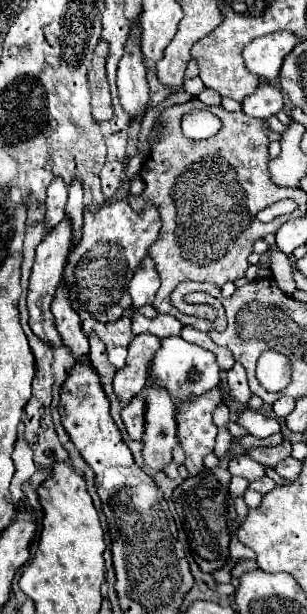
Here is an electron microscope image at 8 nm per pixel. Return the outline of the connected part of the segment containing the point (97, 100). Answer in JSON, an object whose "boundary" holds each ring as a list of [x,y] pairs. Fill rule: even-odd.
{"boundary":[[[99,40],[95,48],[95,56],[89,70],[89,88],[91,88],[91,106],[93,106],[93,118],[97,122],[111,120],[113,108],[111,108],[111,92],[105,72],[105,60],[109,56],[109,42]]]}

